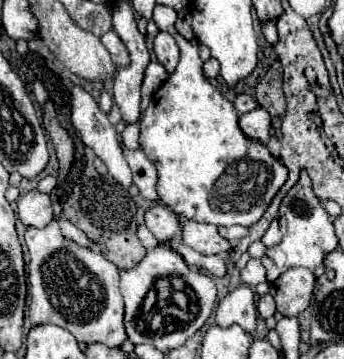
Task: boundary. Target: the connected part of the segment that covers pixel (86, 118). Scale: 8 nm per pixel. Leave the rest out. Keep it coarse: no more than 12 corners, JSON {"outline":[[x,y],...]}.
{"outline":[[71,86],[71,124],[123,188],[131,170],[97,100]]}

